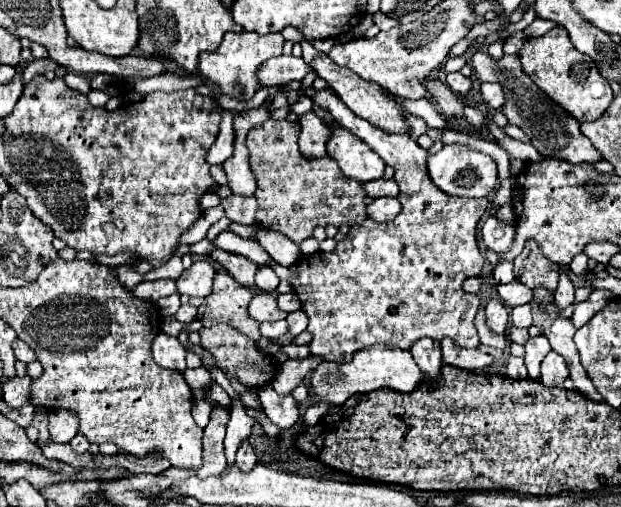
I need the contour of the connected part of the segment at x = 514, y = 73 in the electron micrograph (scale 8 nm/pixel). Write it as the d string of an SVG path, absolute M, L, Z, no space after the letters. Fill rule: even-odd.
M478 52L472 56L472 66L480 82L498 82L506 90L506 104L502 106L508 122L522 128L522 132L530 138L532 146L544 156L556 156L568 160L572 164L596 164L602 160L602 154L592 146L592 142L580 132L580 122L572 118L562 106L558 106L552 98L548 98L524 72L518 56L504 54L500 60L492 60L486 52Z

